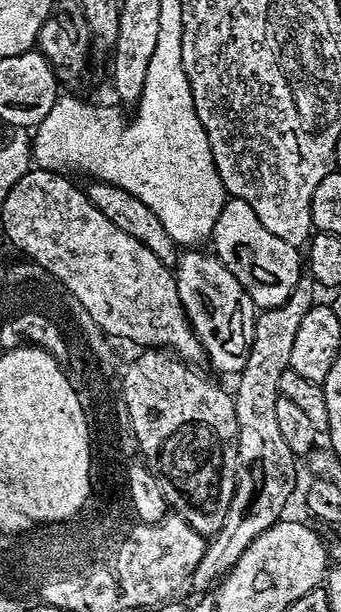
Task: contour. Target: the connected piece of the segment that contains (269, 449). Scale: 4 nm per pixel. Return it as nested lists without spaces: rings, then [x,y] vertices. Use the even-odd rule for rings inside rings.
[[[309,275],[300,276],[297,287],[293,287],[289,299],[285,299],[285,303],[281,303],[281,307],[262,310],[255,318],[249,359],[245,359],[245,367],[237,374],[239,386],[233,389],[235,410],[237,411],[237,459],[239,460],[239,468],[235,470],[235,494],[231,500],[229,515],[225,515],[225,523],[221,527],[221,531],[217,531],[214,537],[210,538],[205,555],[201,557],[201,563],[197,563],[191,576],[189,585],[190,588],[196,589],[196,594],[206,594],[218,586],[219,582],[227,576],[227,572],[235,566],[237,559],[241,559],[241,555],[247,550],[249,543],[253,543],[253,539],[257,539],[257,535],[269,531],[269,527],[273,527],[286,514],[283,512],[286,511],[287,504],[290,503],[291,496],[295,493],[297,458],[293,455],[293,451],[289,451],[285,438],[281,436],[281,430],[277,424],[277,399],[281,395],[279,392],[281,375],[285,375],[285,371],[291,368],[289,354],[293,352],[297,327],[301,324],[301,319],[305,319],[305,311],[309,311],[311,306],[316,304],[315,292],[317,292],[315,280]]]

